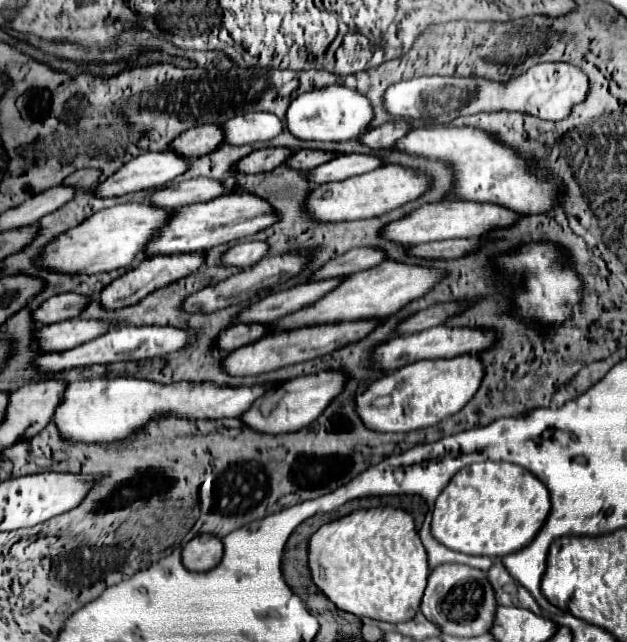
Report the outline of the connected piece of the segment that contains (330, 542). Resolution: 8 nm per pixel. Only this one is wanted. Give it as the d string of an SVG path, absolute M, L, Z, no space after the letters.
M369 508L331 520L309 538L307 558L315 586L343 612L397 624L419 610L429 566L415 522L405 510Z

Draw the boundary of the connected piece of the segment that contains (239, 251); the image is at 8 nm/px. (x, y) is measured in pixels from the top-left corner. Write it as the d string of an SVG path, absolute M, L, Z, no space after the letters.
M243 242L231 246L223 256L221 256L221 266L229 268L251 268L255 266L261 258L267 256L267 244L265 242Z

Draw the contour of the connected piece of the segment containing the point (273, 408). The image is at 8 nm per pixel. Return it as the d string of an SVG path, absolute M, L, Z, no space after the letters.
M323 372L317 376L293 378L289 382L273 386L261 398L257 398L253 406L241 414L241 422L247 428L257 430L261 434L297 432L321 416L321 412L331 402L331 398L335 398L341 392L343 384L345 384L345 376L341 372Z

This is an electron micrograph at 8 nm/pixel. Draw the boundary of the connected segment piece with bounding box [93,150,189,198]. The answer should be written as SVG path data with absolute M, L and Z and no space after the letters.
M171 150L167 152L145 152L129 162L125 162L113 176L93 188L97 198L115 198L129 192L139 192L147 188L159 188L169 180L183 174L189 160L181 160Z

